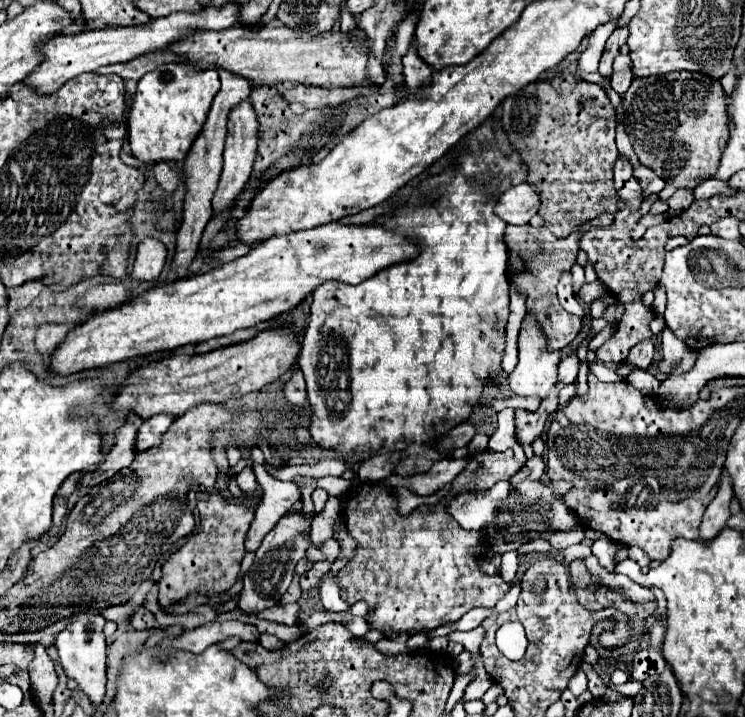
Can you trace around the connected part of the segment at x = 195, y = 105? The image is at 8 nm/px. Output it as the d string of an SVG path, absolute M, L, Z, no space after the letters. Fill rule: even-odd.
M170 62L148 72L136 90L134 104L128 114L128 140L132 156L142 164L156 162L182 162L192 148L192 142L200 134L212 98L220 90L216 70L196 72L188 64Z

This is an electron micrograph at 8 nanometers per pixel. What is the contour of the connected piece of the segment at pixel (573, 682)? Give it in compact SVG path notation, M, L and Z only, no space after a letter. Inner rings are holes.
M578 670L578 672L570 678L568 690L570 690L572 694L582 694L586 688L588 688L588 678L586 678L586 674L584 674L582 670Z

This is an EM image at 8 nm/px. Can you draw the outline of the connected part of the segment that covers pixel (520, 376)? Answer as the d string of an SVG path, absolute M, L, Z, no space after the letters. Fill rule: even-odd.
M526 314L522 320L522 328L520 328L520 336L518 336L518 366L516 370L508 376L508 384L510 388L520 394L520 396L540 396L546 398L546 394L556 388L558 384L558 362L560 362L560 352L548 350L548 338L542 332L542 328L538 326L534 314Z

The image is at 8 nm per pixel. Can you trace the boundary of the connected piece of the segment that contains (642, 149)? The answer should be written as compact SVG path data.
M670 72L664 78L634 78L628 92L622 96L626 110L624 128L640 164L652 168L666 184L674 188L694 190L704 180L712 178L720 166L722 152L728 144L728 112L726 96L718 80L702 78L696 72Z

